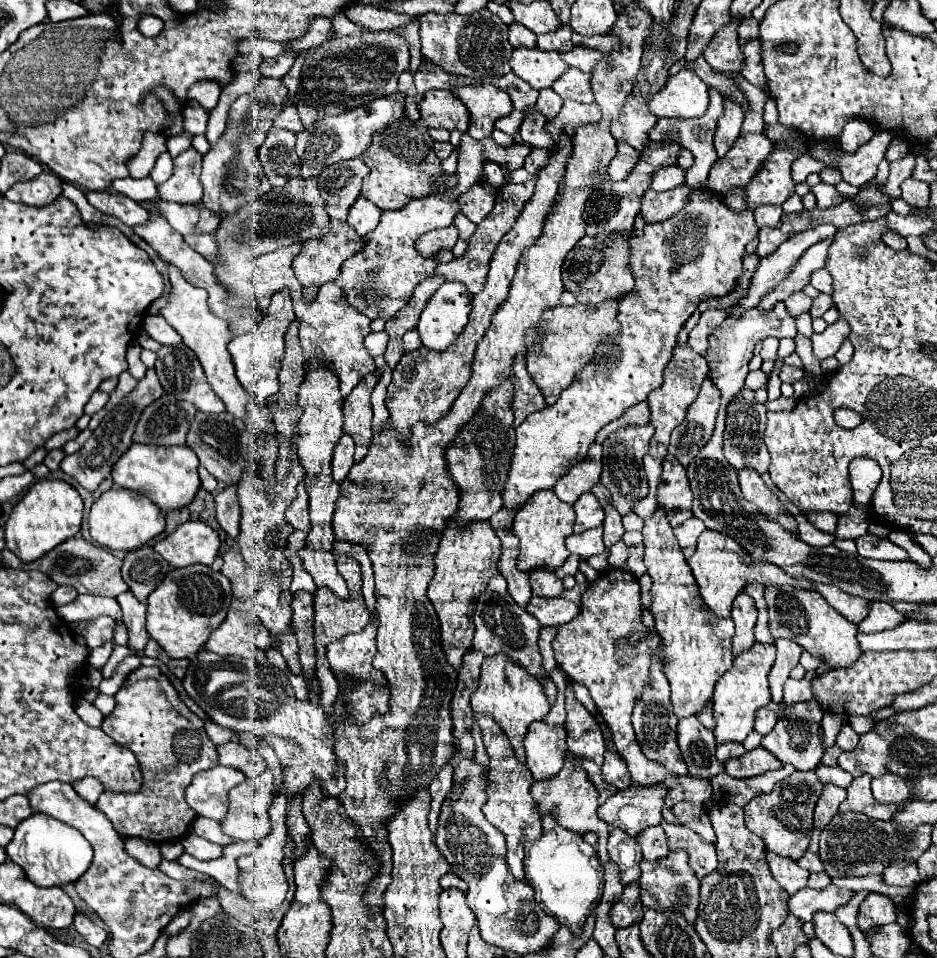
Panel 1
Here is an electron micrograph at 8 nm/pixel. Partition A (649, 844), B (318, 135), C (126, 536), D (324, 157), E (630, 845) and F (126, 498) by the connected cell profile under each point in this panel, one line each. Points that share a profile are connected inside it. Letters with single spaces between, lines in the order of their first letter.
A
B D
C F
E

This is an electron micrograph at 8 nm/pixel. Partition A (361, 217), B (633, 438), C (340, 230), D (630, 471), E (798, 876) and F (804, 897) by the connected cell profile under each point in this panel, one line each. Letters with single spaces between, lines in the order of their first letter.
A
B D
C
E
F

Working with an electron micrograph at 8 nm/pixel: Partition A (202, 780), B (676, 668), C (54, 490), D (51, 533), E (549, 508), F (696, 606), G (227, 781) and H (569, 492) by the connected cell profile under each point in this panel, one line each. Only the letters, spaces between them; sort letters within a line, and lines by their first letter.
A G
B F
C D
E
H

